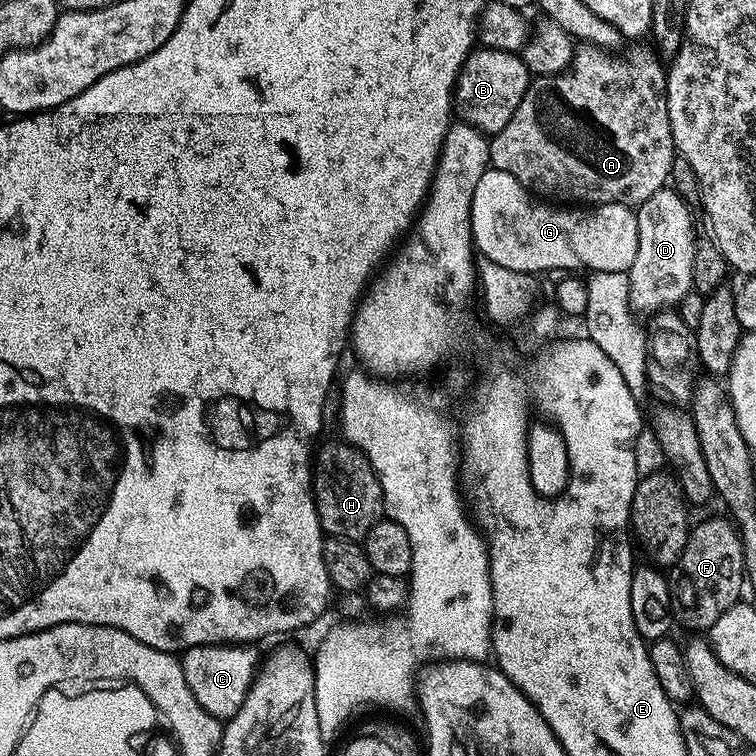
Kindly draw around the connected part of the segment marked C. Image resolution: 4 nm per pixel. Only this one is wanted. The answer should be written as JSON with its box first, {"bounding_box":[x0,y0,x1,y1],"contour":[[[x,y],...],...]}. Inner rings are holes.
{"bounding_box":[179,644,258,722],"contour":[[[199,644],[193,648],[185,648],[179,657],[182,674],[186,674],[186,686],[190,686],[190,694],[194,694],[194,698],[198,698],[202,710],[209,712],[215,720],[227,722],[234,714],[238,714],[258,671],[258,659],[256,660],[254,649],[255,647],[252,646],[233,646],[230,644]]]}

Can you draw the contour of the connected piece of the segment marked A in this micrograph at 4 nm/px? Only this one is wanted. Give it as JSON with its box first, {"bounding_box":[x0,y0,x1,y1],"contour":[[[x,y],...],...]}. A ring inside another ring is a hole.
{"bounding_box":[488,42,678,206],"contour":[[[584,42],[575,49],[572,63],[565,71],[555,72],[553,76],[535,77],[510,122],[491,137],[488,145],[491,167],[514,174],[514,178],[518,178],[520,185],[529,192],[552,202],[579,202],[584,206],[639,206],[646,202],[650,194],[669,183],[672,163],[678,155],[674,134],[670,130],[666,68],[660,65],[661,57],[651,47],[648,48],[632,48],[625,56],[615,56],[616,52],[607,47]],[[576,82],[590,86],[592,94],[608,92],[608,96],[612,96],[612,128],[599,120],[592,109],[568,100],[568,86]]]}

